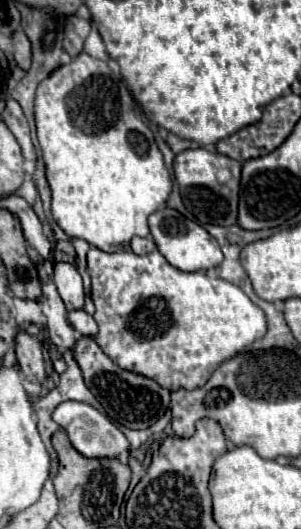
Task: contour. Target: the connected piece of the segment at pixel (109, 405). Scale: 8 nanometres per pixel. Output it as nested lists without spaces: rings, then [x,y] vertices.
[[[81,336],[77,340],[77,344],[73,346],[73,356],[83,372],[83,380],[87,384],[87,388],[101,402],[101,406],[105,408],[107,416],[113,422],[117,422],[125,428],[143,430],[143,428],[149,428],[151,424],[155,424],[169,408],[169,390],[167,388],[159,386],[155,380],[133,374],[133,372],[123,370],[117,364],[113,364],[109,360],[109,356],[105,356],[105,352],[97,346],[97,342],[91,336]]]

